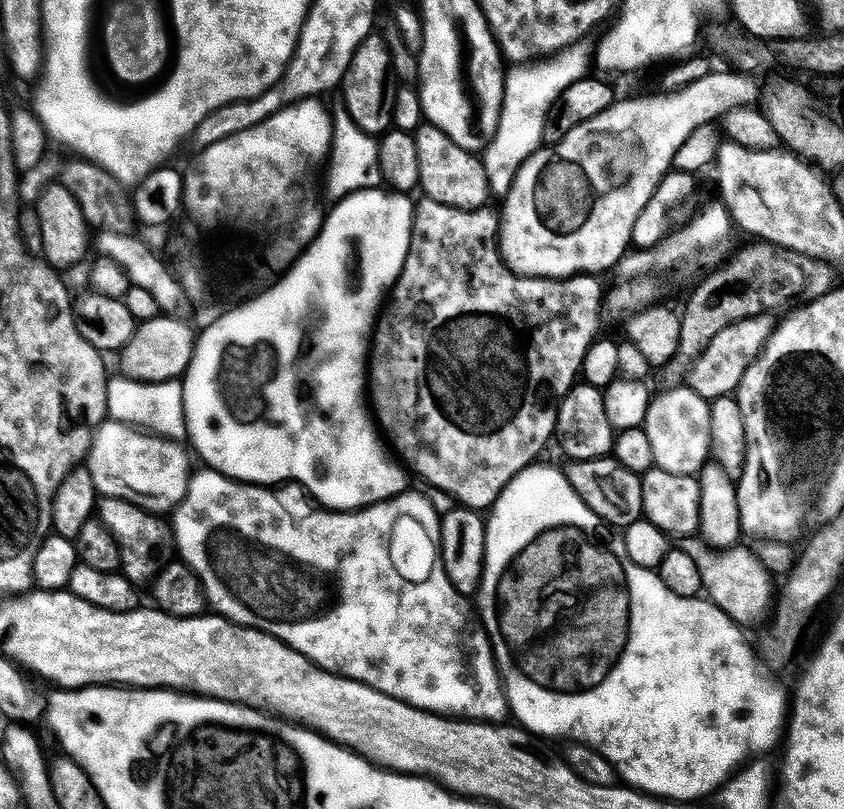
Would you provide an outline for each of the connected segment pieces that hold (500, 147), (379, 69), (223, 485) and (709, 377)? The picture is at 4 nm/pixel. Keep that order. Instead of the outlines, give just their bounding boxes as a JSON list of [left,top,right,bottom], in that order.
[[482,46,590,195],[342,34,397,138],[174,471,509,722],[687,314,774,402]]

